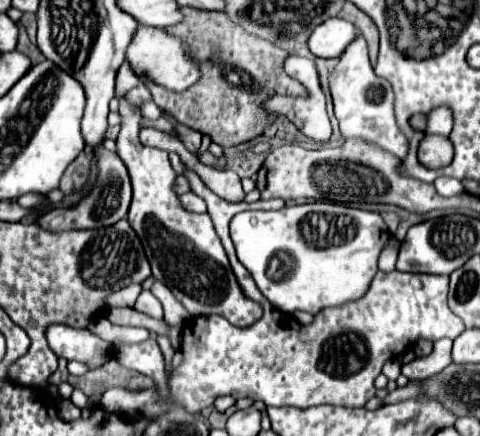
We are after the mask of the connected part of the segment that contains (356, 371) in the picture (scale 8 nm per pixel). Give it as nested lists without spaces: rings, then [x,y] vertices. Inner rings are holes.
[[[188,170],[186,178],[190,180],[192,192],[208,204],[208,214],[226,248],[230,266],[244,296],[260,302],[264,316],[248,328],[232,326],[222,316],[200,316],[190,320],[182,330],[182,362],[168,376],[168,398],[164,398],[156,386],[146,390],[108,388],[108,392],[100,398],[102,408],[118,414],[142,412],[150,420],[170,412],[174,406],[182,406],[186,412],[198,414],[212,406],[218,396],[262,400],[266,406],[310,408],[318,404],[332,404],[356,408],[364,406],[374,396],[374,380],[382,372],[382,366],[404,354],[416,340],[454,340],[464,332],[464,322],[456,318],[446,304],[448,276],[404,274],[398,270],[378,272],[370,290],[360,300],[338,308],[324,308],[314,316],[312,324],[302,326],[294,316],[272,308],[272,304],[260,296],[252,276],[238,262],[228,234],[228,224],[234,214],[244,210],[278,210],[284,202],[258,200],[254,204],[230,204],[208,190],[196,172]]]

